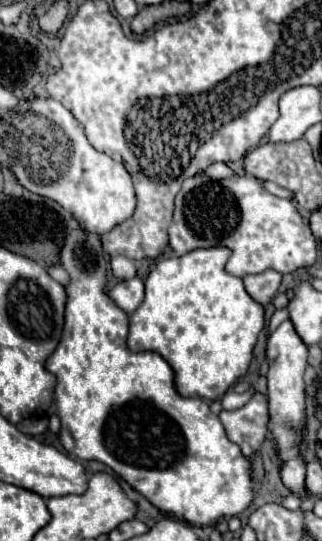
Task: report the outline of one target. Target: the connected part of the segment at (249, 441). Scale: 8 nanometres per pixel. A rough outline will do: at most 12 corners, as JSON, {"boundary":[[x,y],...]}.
{"boundary":[[263,394],[237,410],[221,424],[245,456],[261,448],[269,408]]}

